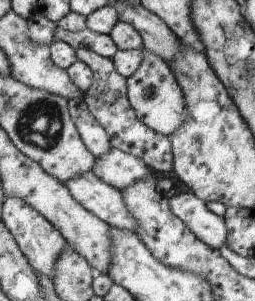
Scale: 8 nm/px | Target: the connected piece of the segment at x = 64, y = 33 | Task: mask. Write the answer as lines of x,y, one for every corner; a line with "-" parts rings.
56,26
53,35
55,39
72,46
74,50
79,49
79,47
87,47
87,49
109,59
113,59
119,51
119,47
110,35
101,34
88,27
83,31
73,33

